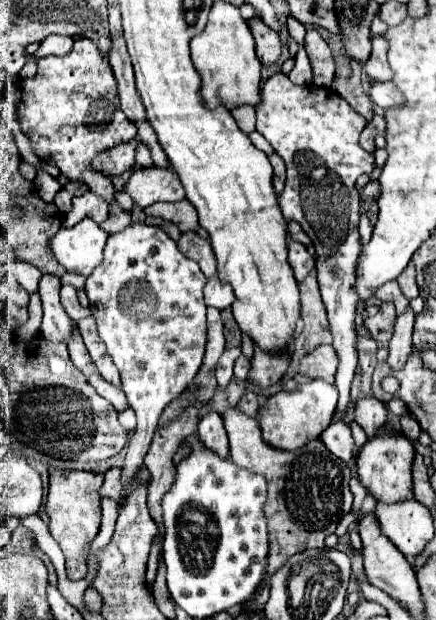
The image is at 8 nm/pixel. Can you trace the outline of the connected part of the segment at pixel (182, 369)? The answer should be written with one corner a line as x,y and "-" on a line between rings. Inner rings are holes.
134,222
120,234
112,234
104,248
104,260
86,280
86,294
90,300
92,316
96,318
98,336
106,344
106,350
120,372
128,404
138,416
138,426
130,438
124,460
126,478
130,478
130,474
142,466
164,406
178,398
182,390
186,390
202,366
206,352
206,304
202,294
204,284
206,276
198,264
186,258
162,228
148,226
146,222

